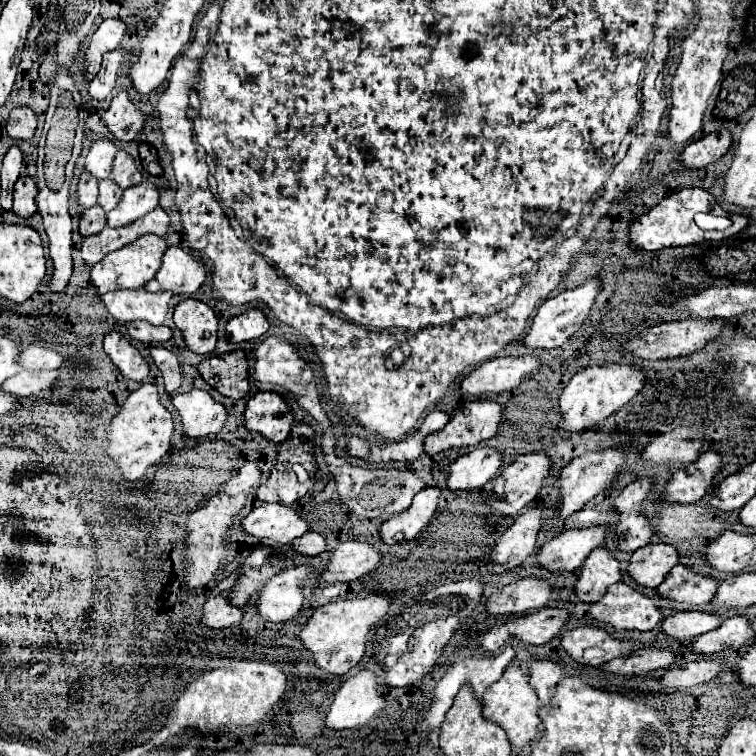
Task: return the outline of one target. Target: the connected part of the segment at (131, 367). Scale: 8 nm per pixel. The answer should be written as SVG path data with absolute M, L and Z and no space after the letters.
M111 331L105 335L105 353L111 357L111 361L119 367L119 371L133 381L143 381L149 375L149 363L139 353L137 347L133 347L119 331Z

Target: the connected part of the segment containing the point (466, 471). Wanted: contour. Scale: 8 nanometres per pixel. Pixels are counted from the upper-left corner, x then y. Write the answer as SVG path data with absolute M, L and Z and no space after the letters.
M493 447L475 449L463 457L459 457L451 467L447 469L449 479L447 487L451 491L469 491L469 489L481 489L485 483L495 479L503 467L503 451Z

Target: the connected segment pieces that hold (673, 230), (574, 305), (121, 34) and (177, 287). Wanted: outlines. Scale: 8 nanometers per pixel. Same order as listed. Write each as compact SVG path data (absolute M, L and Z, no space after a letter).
M681 189L671 193L669 197L665 197L659 205L655 205L649 213L641 215L635 219L635 223L631 225L631 245L635 249L645 249L645 251L657 251L663 247L677 247L677 245L695 245L695 243L703 243L703 241L721 241L727 237L733 237L737 233L741 233L747 225L749 225L749 217L747 215L733 215L733 223L725 229L725 231L705 231L701 227L697 227L695 223L695 213L705 211L705 213L713 213L713 215L725 215L725 211L719 207L717 199L707 191L707 189Z
M593 277L593 279L585 281L581 287L575 287L571 291L565 291L565 293L561 293L557 297L547 299L539 307L539 311L537 311L537 315L533 319L531 331L525 337L525 345L531 347L531 349L535 349L535 347L561 347L573 333L577 333L581 329L583 321L587 319L593 303L595 303L595 299L599 295L599 287L601 287L599 277Z
M109 17L99 25L99 29L93 33L89 49L85 53L85 73L87 73L89 81L97 75L97 71L101 67L101 55L111 49L117 49L119 43L125 39L127 31L129 31L127 23L123 23L117 17Z
M169 247L163 255L159 273L145 285L147 291L173 291L173 293L195 293L207 277L205 263L195 259L181 247Z

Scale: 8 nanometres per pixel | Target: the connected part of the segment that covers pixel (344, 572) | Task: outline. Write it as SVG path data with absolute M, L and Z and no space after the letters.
M351 539L337 545L329 555L327 571L323 573L321 581L335 583L335 581L355 581L361 579L365 573L375 571L381 565L381 553L375 547L361 539Z

